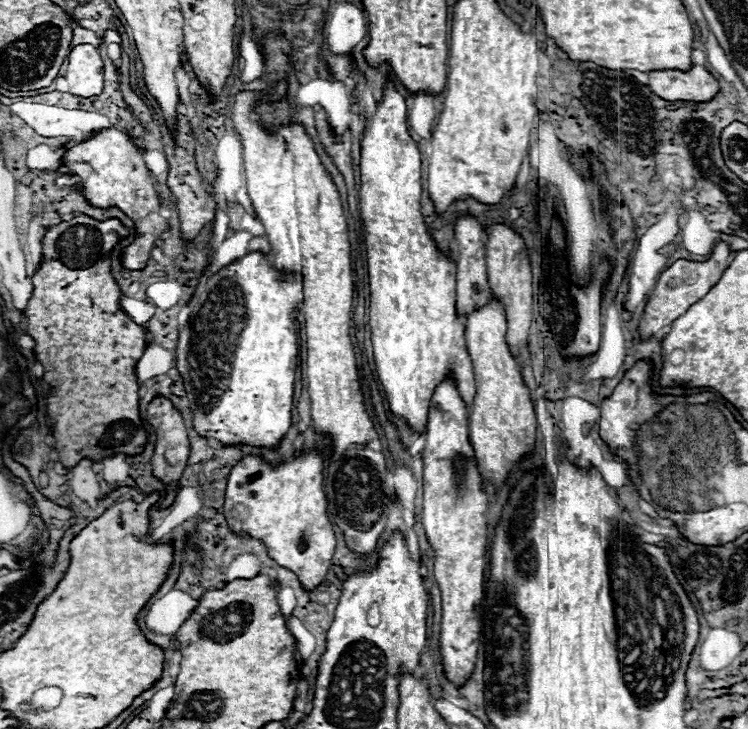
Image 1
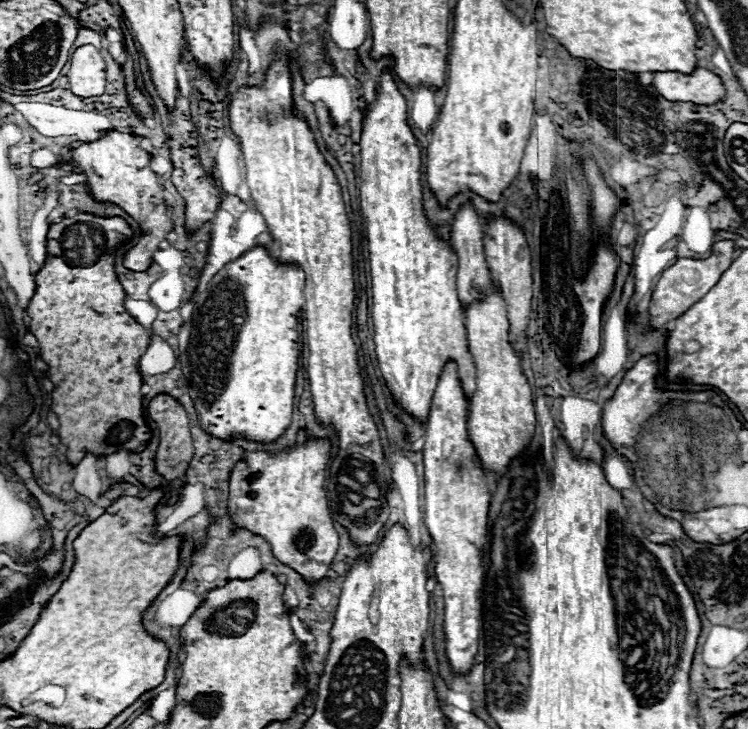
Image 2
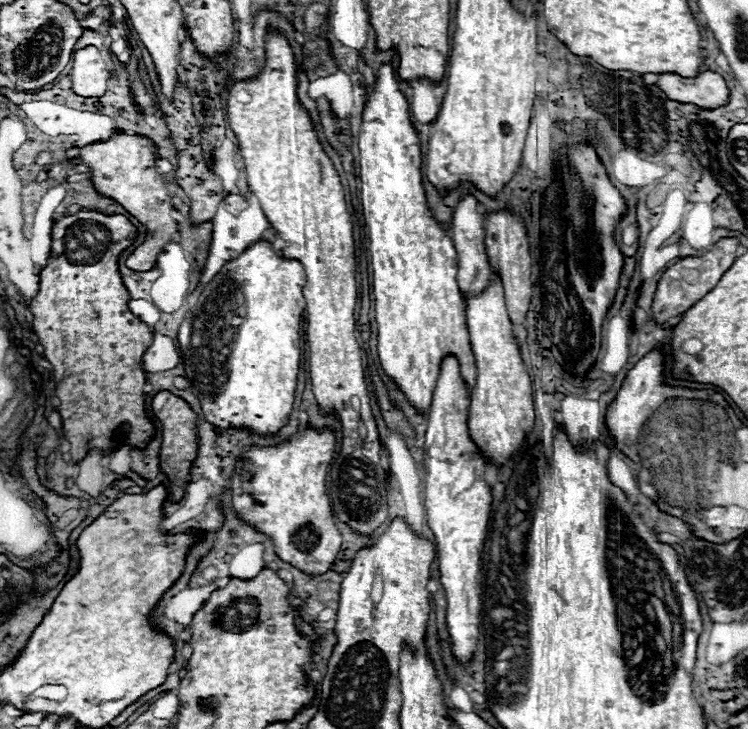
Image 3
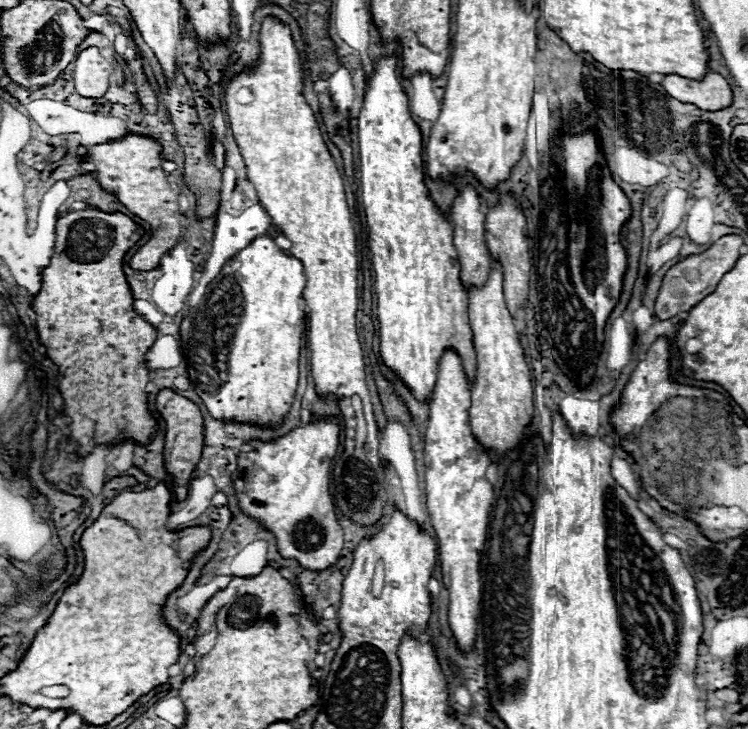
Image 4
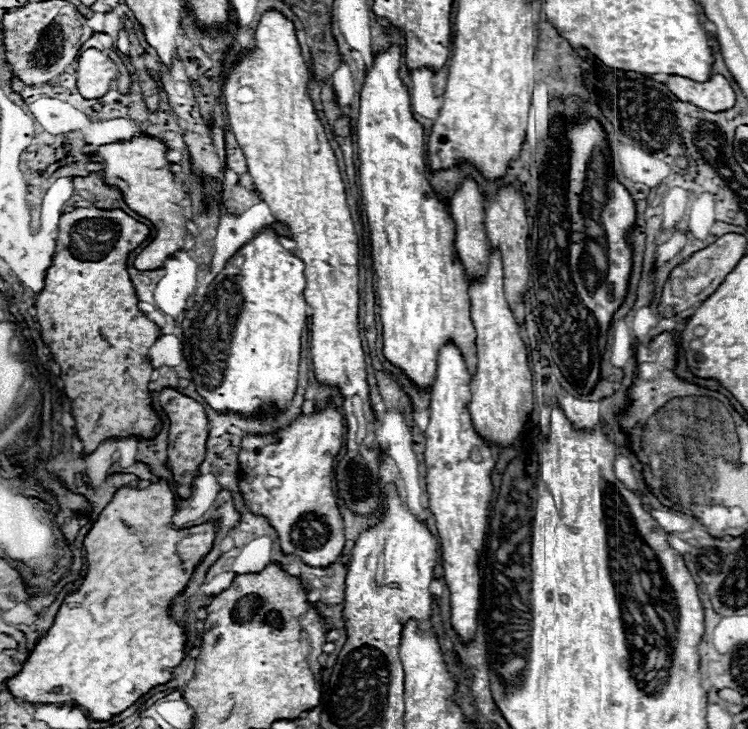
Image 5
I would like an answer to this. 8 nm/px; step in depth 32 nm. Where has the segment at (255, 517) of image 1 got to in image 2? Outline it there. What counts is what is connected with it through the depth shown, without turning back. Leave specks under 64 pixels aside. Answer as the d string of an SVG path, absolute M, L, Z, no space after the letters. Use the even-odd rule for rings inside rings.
M312 440L300 446L292 446L290 452L246 452L242 460L234 466L228 480L228 516L236 524L236 528L246 528L256 536L262 536L270 548L272 556L296 570L308 584L314 584L326 576L334 554L338 550L340 538L334 530L328 498L324 492L324 470L330 458L330 440Z

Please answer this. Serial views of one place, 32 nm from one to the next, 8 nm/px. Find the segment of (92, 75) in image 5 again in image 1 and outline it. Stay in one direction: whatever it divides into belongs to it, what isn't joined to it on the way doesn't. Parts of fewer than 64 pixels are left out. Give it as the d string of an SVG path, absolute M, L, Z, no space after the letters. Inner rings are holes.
M78 44L68 54L68 66L64 78L68 80L68 92L74 96L90 98L102 92L104 74L102 58L92 44Z

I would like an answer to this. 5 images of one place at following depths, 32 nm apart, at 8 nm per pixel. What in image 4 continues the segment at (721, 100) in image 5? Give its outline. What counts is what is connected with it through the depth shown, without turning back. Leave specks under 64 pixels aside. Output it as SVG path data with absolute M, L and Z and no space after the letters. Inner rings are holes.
M706 72L702 80L682 78L678 74L666 74L662 88L680 102L696 104L702 110L720 110L732 104L732 90L724 76L716 72Z

